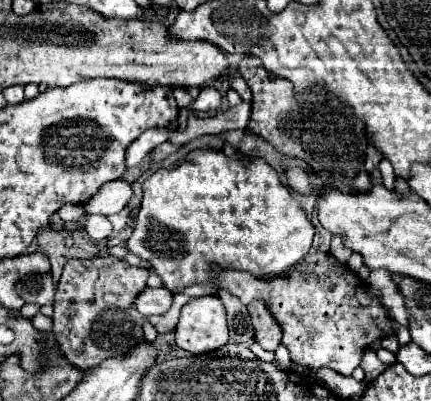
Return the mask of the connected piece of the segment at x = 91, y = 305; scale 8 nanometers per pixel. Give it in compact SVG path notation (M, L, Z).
M114 257L72 259L66 263L54 299L52 331L72 365L86 371L104 359L124 355L124 351L130 351L128 347L144 339L144 317L134 311L134 295L146 287L148 273L144 267L130 267Z

